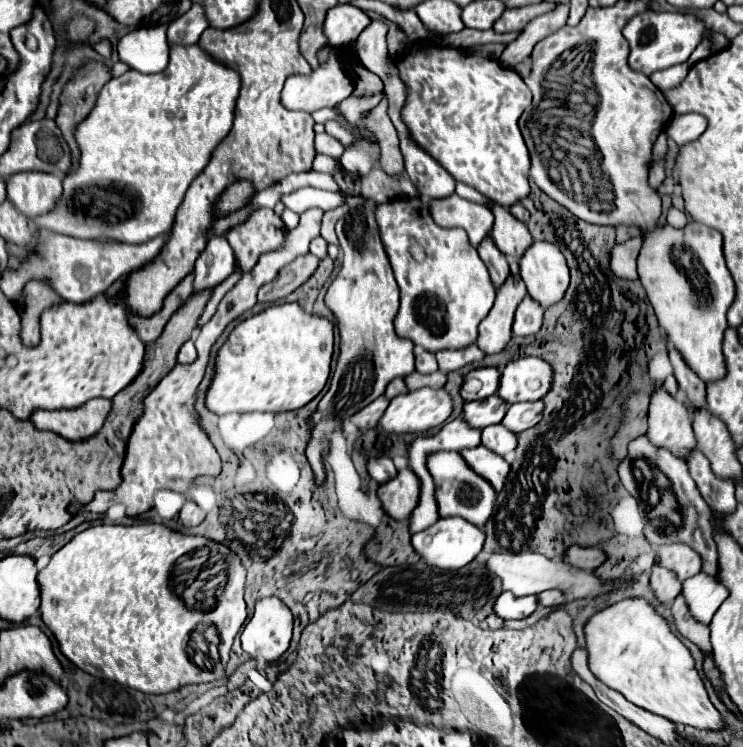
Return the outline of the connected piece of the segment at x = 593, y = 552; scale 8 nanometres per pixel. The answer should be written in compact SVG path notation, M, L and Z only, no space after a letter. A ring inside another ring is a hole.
M569 546L569 548L563 552L563 560L567 560L567 564L575 564L575 568L595 570L595 568L605 560L605 554L603 554L599 548Z

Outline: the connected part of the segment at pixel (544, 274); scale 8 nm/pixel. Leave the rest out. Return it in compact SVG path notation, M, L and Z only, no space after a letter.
M545 240L533 242L527 248L519 260L519 270L529 296L543 308L559 302L569 286L565 256L555 244Z

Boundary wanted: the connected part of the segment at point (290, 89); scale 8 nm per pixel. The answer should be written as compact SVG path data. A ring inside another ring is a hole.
M333 50L329 62L313 70L309 76L289 76L281 92L283 106L301 112L315 112L325 106L339 106L339 102L343 102L351 94L353 84L343 70L337 54L339 50Z

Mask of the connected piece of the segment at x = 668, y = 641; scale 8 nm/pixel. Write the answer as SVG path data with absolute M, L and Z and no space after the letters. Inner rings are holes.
M625 598L625 600L619 600L599 612L595 612L583 626L583 632L585 632L591 672L603 684L621 692L629 702L633 702L635 706L645 708L653 714L659 714L671 722L681 722L681 724L701 728L701 730L721 730L723 728L721 714L709 702L701 676L695 670L691 652L671 632L669 622L663 616L659 616L657 610L645 598Z

